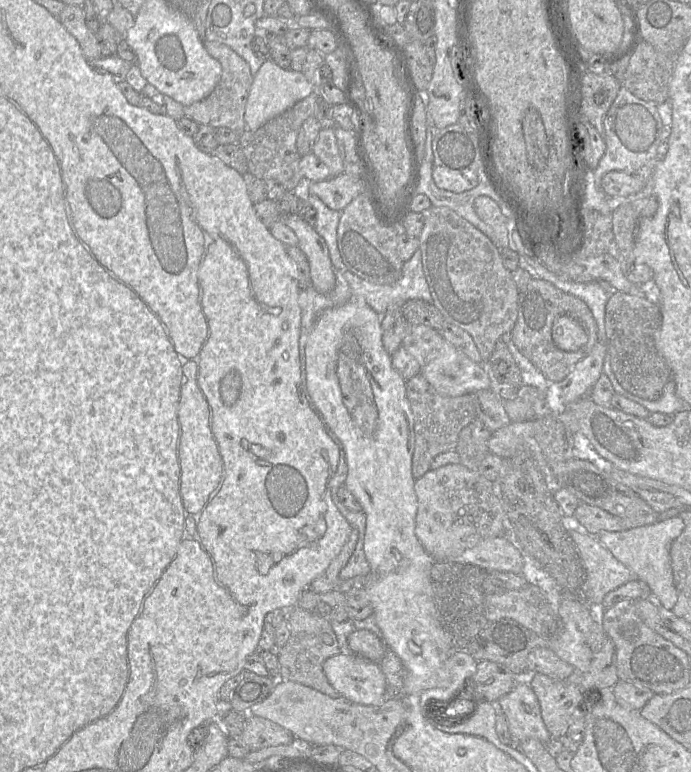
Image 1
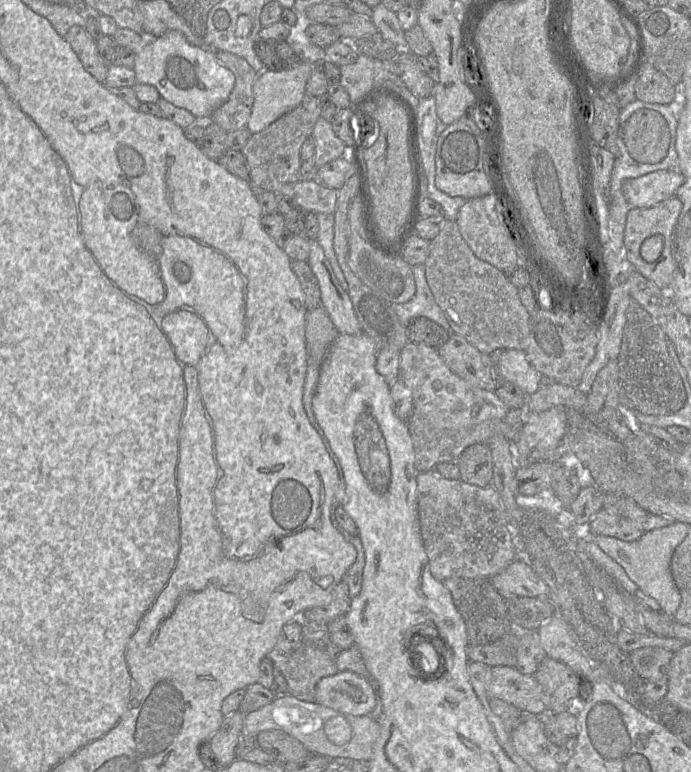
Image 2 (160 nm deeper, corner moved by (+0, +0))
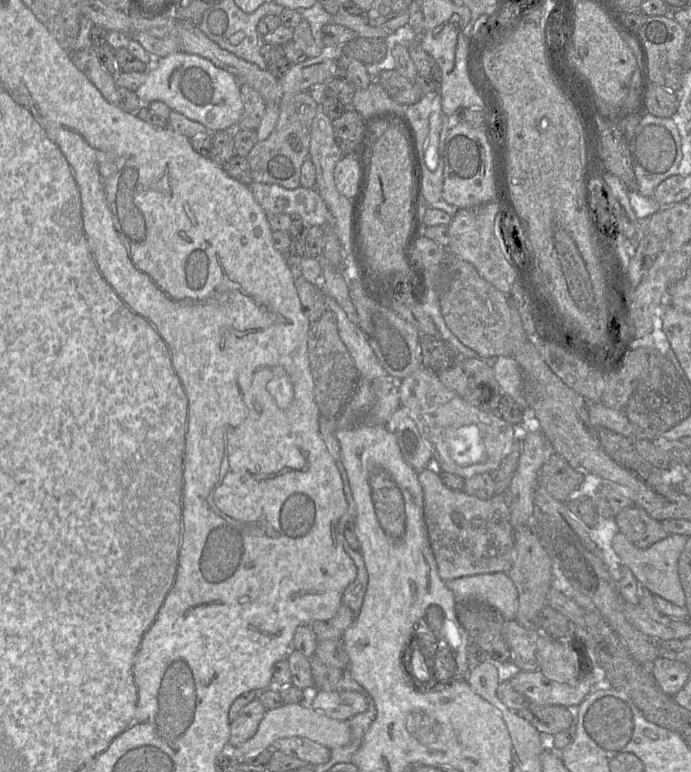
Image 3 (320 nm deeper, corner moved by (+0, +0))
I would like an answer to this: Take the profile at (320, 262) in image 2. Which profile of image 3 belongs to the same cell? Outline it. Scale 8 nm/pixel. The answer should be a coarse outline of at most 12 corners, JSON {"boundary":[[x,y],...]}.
{"boundary":[[327,294],[326,308],[336,316],[339,337],[360,377],[387,376],[363,331]]}

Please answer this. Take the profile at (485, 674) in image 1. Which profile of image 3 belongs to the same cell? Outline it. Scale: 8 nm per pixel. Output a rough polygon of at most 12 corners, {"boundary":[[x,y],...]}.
{"boundary":[[580,656],[575,685],[553,681],[540,670],[511,670],[509,682],[531,705],[575,709],[606,685]]}

